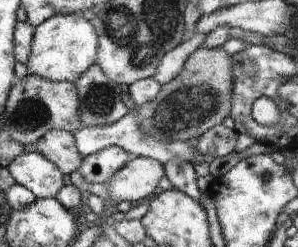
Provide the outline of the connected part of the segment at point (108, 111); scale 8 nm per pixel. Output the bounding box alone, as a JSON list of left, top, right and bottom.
[74,63,128,129]

